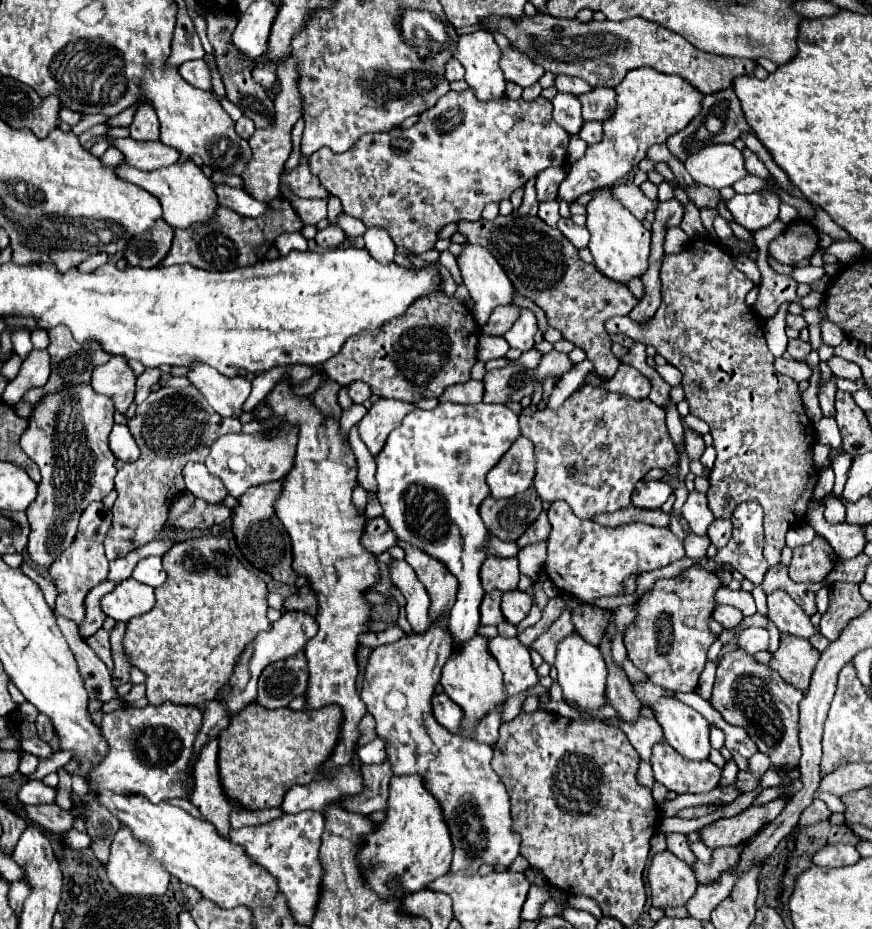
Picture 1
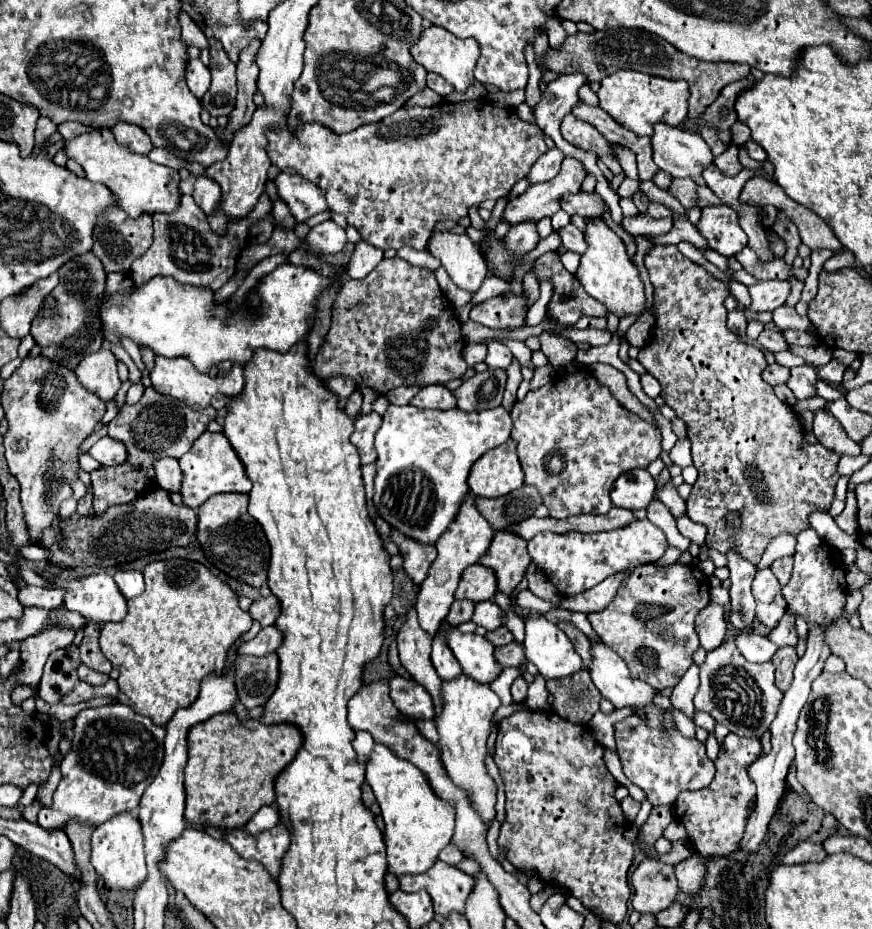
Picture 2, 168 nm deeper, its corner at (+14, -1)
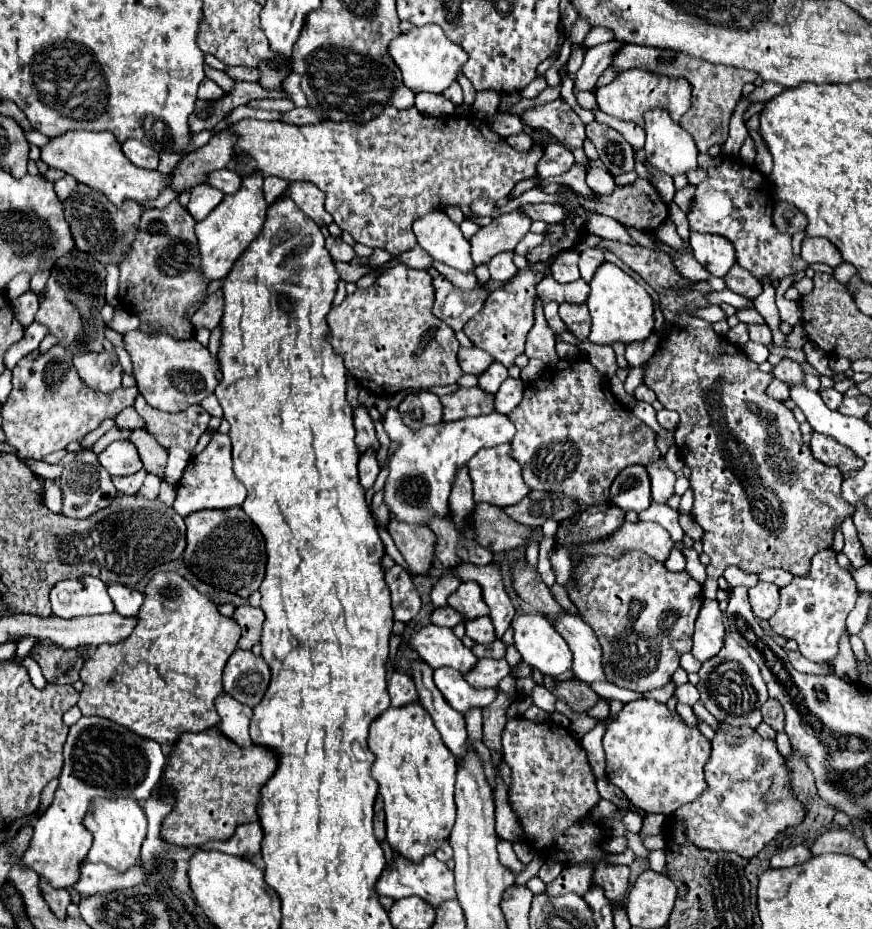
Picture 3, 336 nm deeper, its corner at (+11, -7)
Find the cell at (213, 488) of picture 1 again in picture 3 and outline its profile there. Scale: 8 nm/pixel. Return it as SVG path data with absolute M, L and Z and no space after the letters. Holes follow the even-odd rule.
M145 428L133 430L133 434L129 436L129 442L133 442L135 448L139 450L139 456L143 460L145 470L153 472L161 478L165 462L167 462L167 450L151 434L147 434Z

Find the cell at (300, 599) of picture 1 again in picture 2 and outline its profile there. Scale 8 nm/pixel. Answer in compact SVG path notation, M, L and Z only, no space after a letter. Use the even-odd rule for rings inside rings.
M268 596L268 598L260 598L250 606L250 614L254 620L258 620L262 626L270 626L278 620L278 598L276 596Z

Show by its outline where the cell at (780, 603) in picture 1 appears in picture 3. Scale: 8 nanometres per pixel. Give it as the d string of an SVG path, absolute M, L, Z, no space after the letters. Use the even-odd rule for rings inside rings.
M759 582L757 586L749 588L749 602L753 608L753 614L761 620L767 620L773 616L773 612L779 606L779 588L775 584Z

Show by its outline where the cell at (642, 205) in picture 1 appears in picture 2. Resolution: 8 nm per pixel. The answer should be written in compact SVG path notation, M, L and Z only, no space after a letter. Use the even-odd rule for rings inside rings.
M578 192L578 194L570 194L562 198L562 210L570 216L580 214L582 218L590 218L590 216L600 216L604 212L608 212L608 206L604 202L604 198L600 194L586 194L586 192Z

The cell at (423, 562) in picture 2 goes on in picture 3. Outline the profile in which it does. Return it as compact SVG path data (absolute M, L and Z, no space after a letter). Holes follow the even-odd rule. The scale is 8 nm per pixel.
M389 518L387 532L391 534L395 546L403 554L409 570L413 574L425 574L435 560L435 538L429 528L423 526L405 526L397 518Z

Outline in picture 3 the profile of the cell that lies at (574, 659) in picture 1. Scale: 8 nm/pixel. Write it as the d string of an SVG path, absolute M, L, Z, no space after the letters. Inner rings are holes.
M521 614L511 622L523 662L541 674L557 676L571 668L571 650L543 614Z

